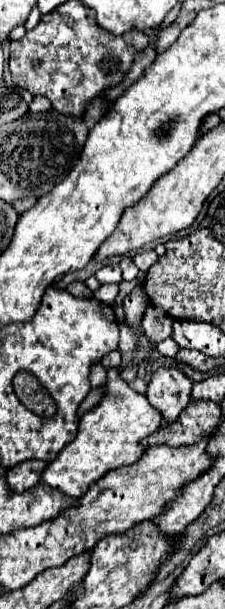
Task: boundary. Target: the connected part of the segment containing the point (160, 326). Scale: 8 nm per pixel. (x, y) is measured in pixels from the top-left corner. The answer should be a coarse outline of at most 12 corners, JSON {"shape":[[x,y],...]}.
{"shape":[[148,305],[142,329],[148,341],[170,337],[170,321],[158,307]]}

